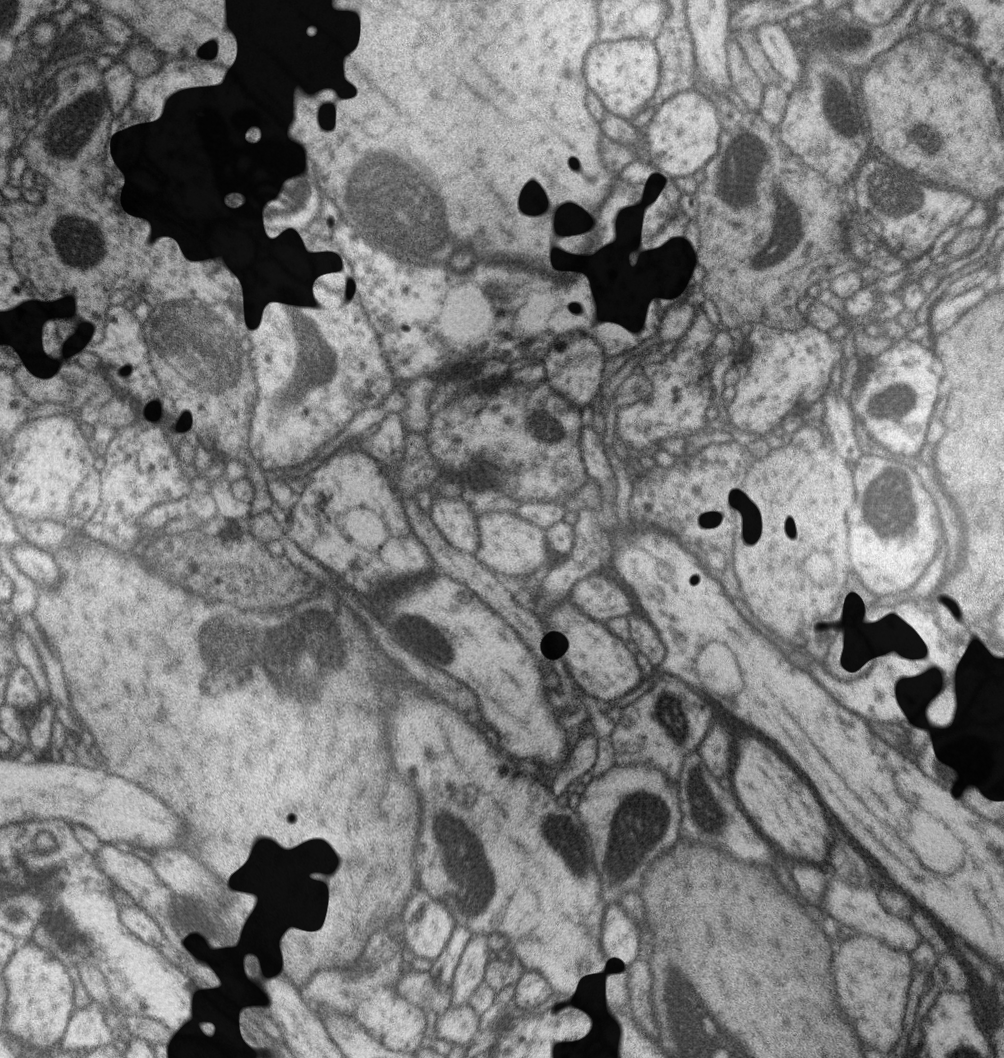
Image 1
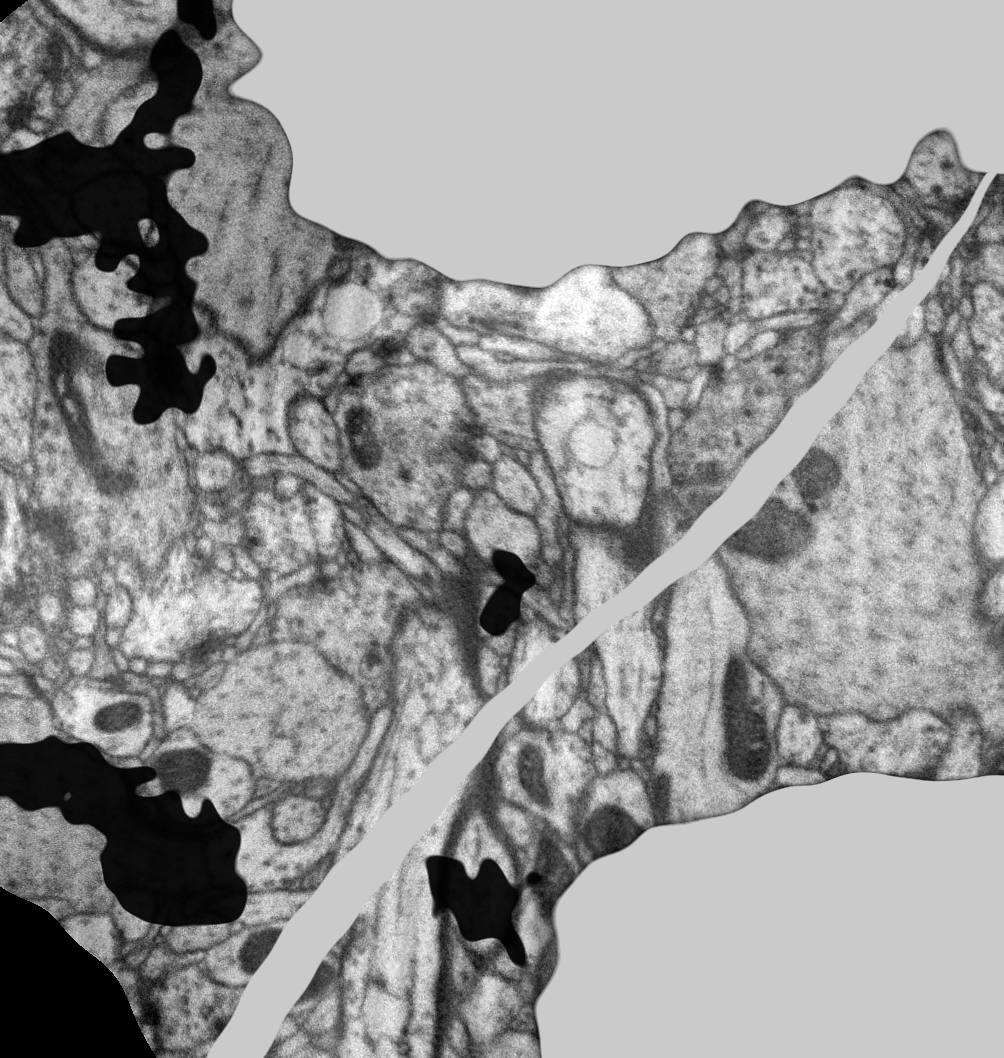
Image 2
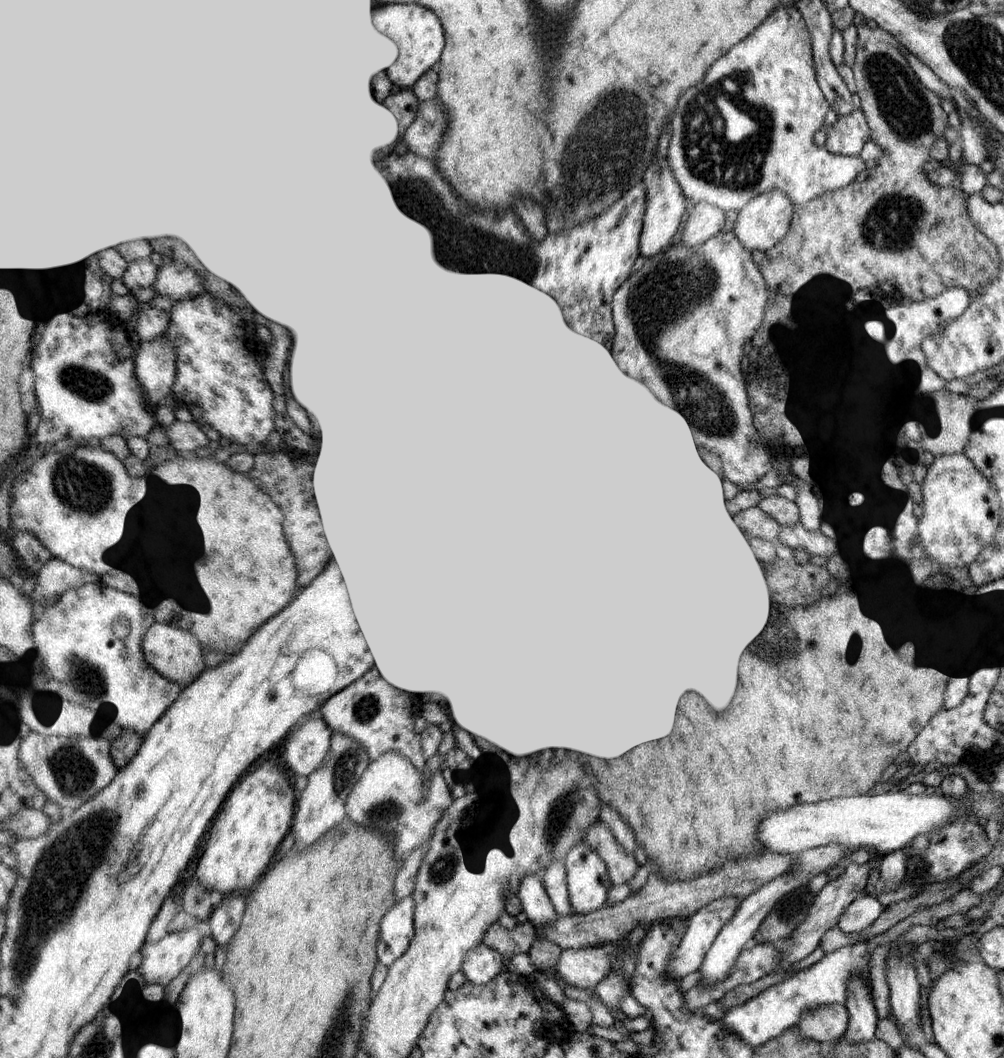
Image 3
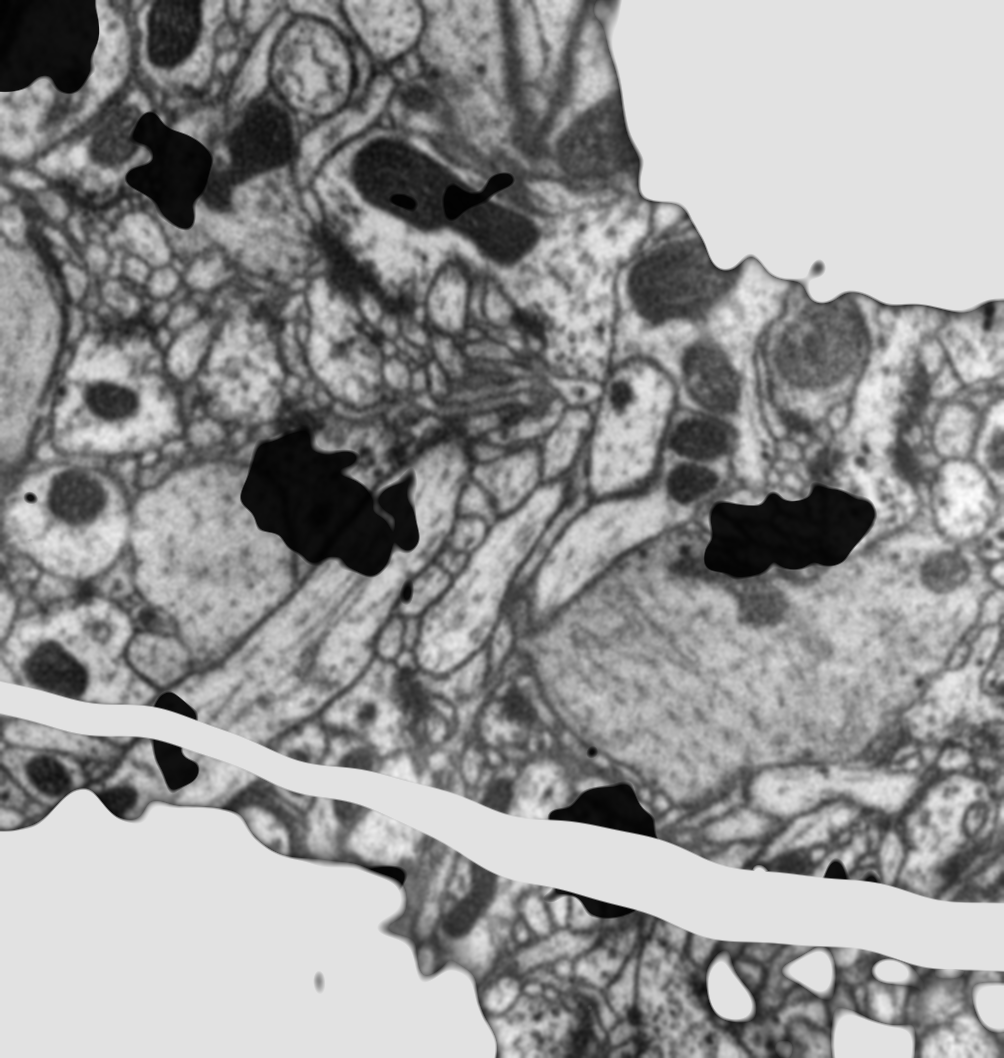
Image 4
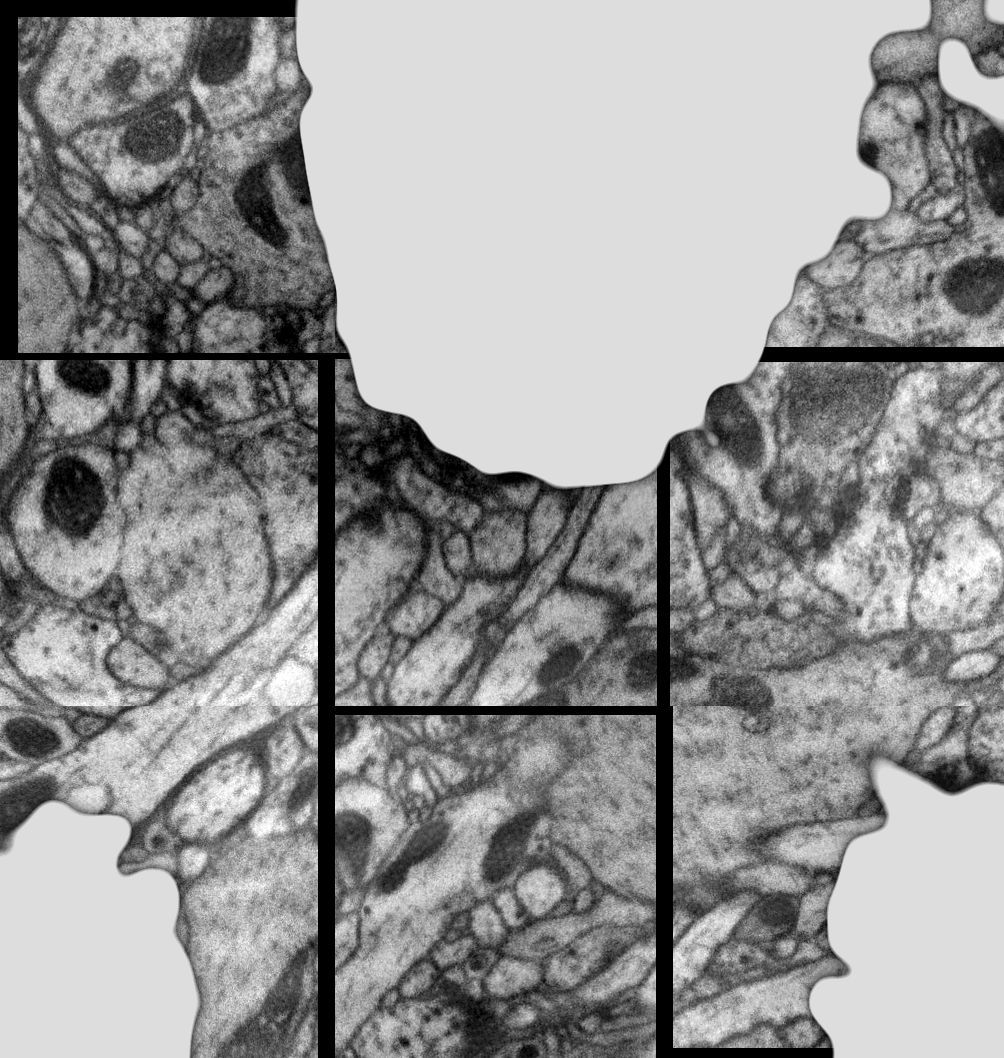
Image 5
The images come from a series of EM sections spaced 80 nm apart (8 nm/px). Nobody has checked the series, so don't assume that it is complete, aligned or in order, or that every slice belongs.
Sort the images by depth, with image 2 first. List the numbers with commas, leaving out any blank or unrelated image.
2, 1, 5, 3, 4

